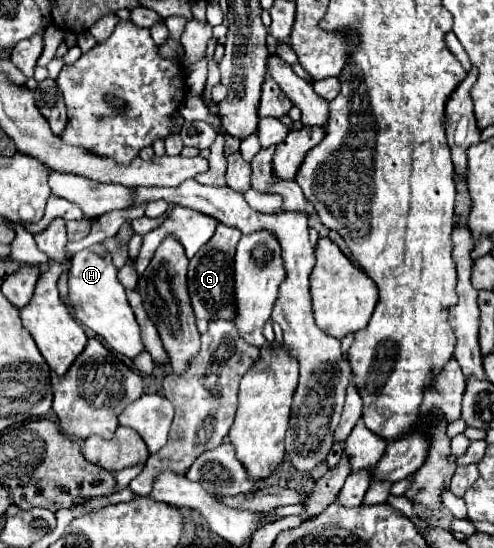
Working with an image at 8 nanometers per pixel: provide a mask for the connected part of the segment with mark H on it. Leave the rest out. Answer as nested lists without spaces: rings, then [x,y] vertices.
[[[95,244],[77,252],[69,268],[69,302],[75,310],[75,318],[101,336],[111,352],[135,358],[143,352],[143,342],[139,336],[139,324],[135,322],[133,310],[127,302],[123,284],[117,280],[117,268],[111,260],[109,250],[103,244]]]

